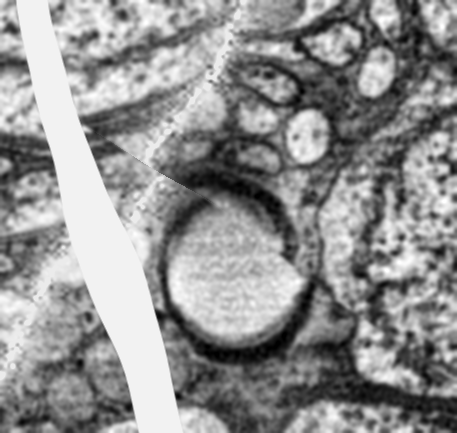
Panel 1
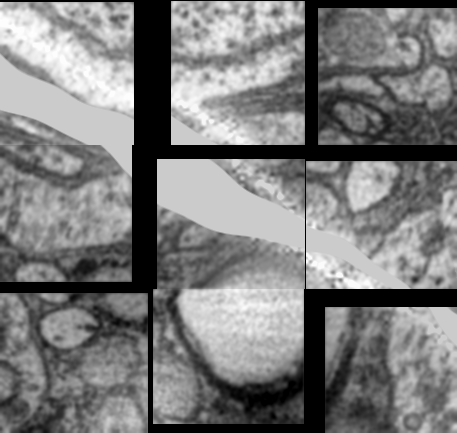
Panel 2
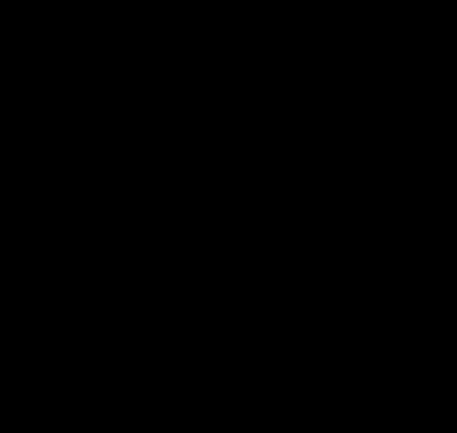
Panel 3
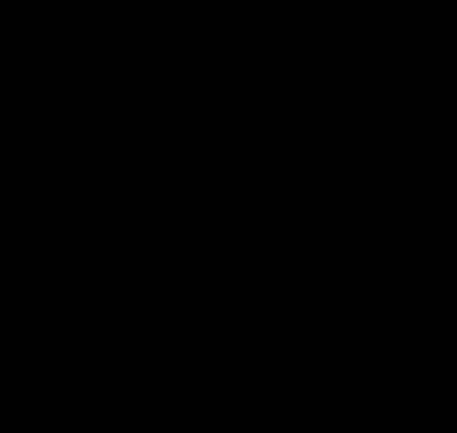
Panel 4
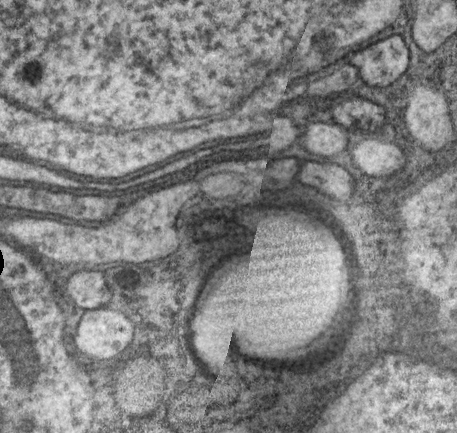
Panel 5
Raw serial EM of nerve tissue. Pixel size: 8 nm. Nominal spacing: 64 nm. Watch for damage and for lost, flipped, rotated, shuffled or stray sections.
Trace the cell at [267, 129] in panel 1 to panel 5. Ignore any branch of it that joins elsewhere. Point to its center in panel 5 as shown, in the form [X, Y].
[325, 140]

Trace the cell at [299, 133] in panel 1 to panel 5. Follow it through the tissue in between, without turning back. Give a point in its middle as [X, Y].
[377, 159]

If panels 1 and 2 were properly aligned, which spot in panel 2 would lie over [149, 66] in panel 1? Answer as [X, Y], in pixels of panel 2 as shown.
[239, 62]

